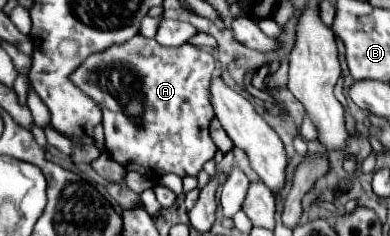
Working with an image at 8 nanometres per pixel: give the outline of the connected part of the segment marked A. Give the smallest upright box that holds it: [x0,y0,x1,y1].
[70,33,216,179]

